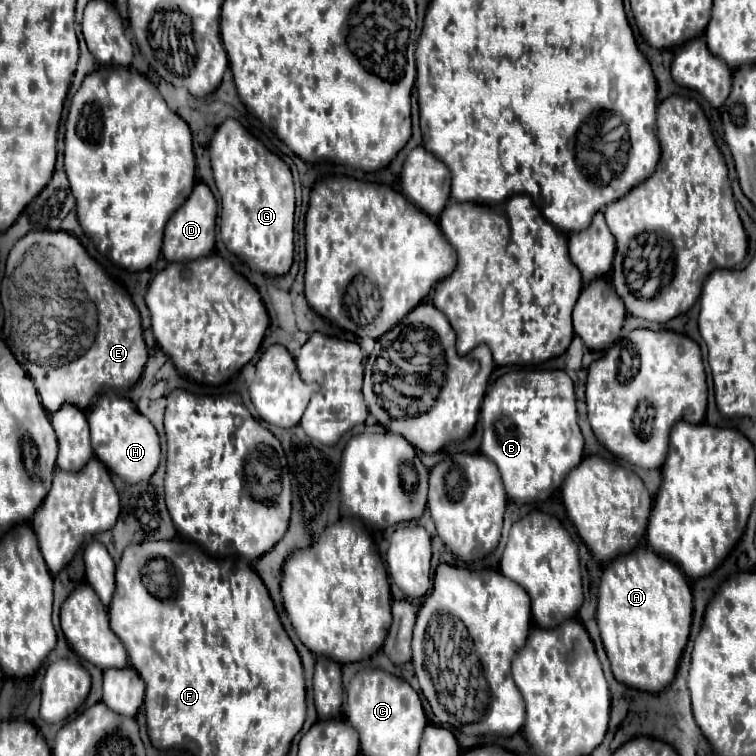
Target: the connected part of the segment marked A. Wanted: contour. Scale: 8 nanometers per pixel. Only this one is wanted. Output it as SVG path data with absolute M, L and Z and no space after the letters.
M637 547L631 553L623 553L623 557L615 557L615 561L603 569L597 601L597 623L615 679L627 687L649 693L665 689L675 677L679 657L689 639L691 611L691 589L679 565L671 565L665 557L655 557L647 547Z

